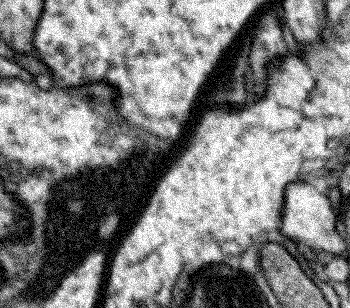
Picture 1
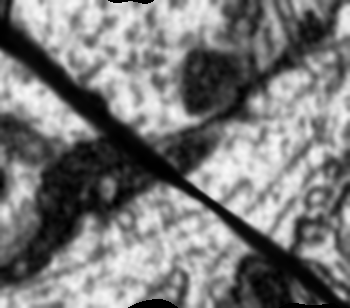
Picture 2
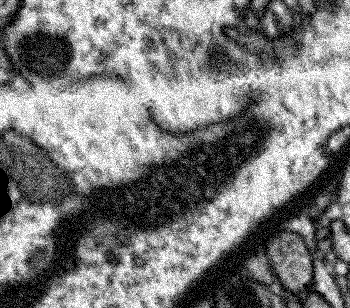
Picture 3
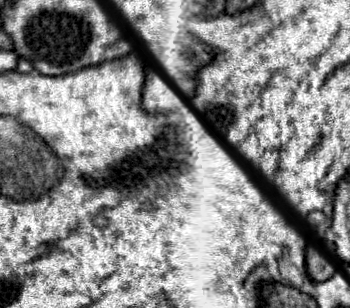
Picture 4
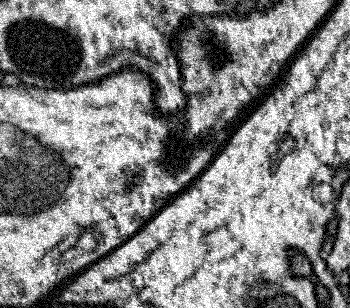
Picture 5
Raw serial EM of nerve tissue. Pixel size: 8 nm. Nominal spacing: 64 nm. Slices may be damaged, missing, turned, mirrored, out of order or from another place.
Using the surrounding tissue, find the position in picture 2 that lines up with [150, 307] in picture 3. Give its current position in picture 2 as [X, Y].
[133, 266]

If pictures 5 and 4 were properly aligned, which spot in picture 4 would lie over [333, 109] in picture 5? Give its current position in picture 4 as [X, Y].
[327, 132]

